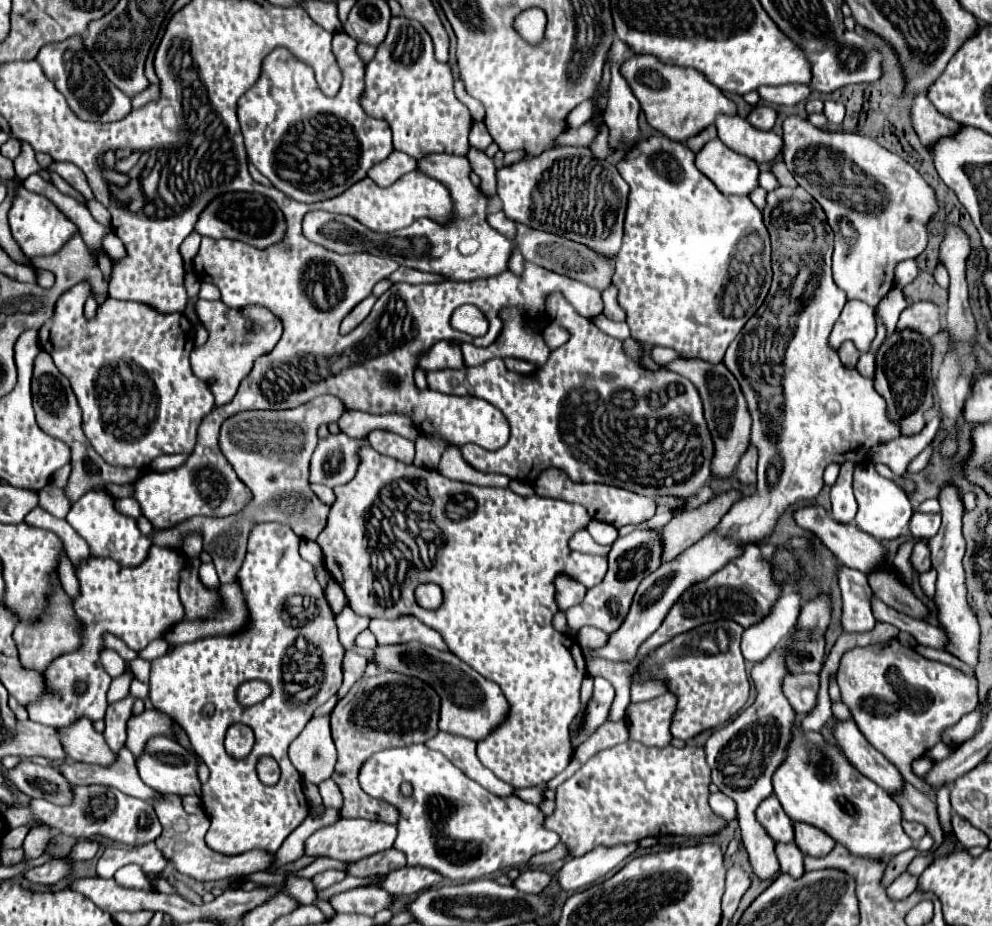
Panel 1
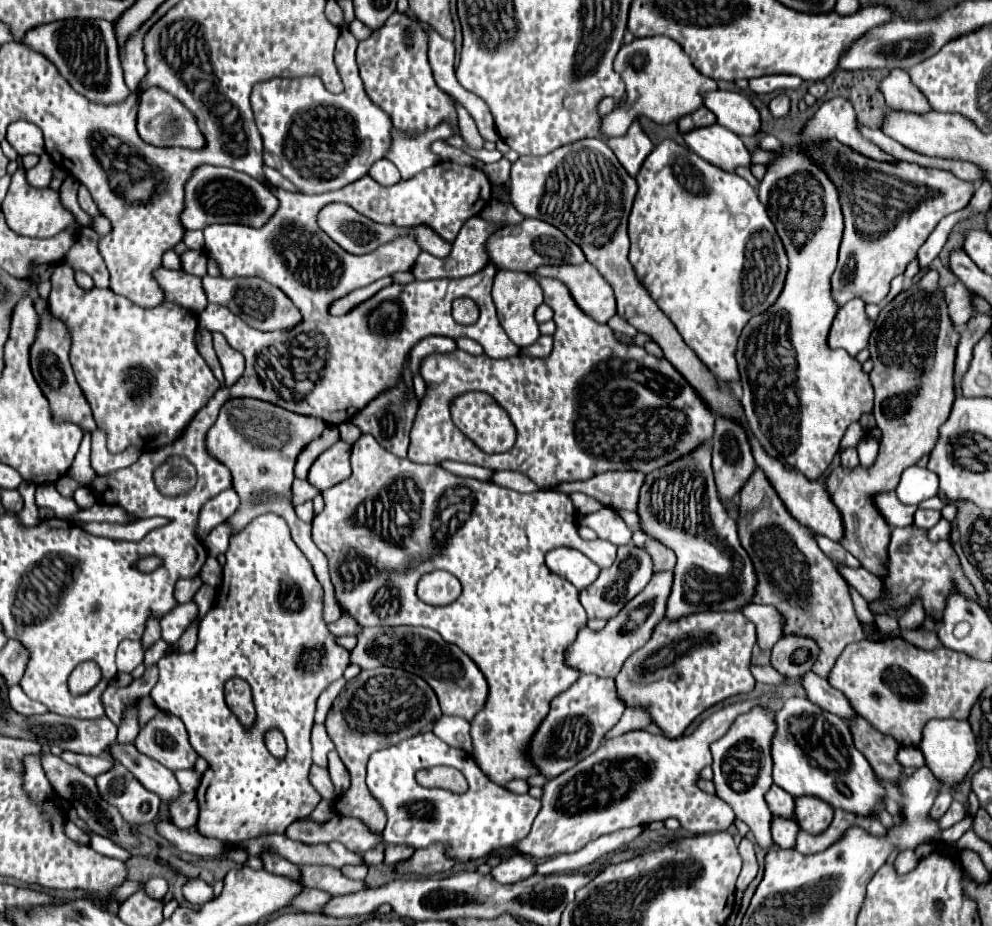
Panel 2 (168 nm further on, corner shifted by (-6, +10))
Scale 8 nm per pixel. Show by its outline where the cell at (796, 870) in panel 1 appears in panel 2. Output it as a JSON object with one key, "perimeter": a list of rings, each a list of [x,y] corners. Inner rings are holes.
{"perimeter":[[[773,817],[771,833],[773,833],[775,845],[779,845],[781,849],[795,849],[797,835],[799,835],[799,825],[793,819]]]}

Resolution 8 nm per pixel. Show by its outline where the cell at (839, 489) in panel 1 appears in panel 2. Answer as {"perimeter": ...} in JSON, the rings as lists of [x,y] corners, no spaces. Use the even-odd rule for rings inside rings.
{"perimeter":[[[847,449],[841,453],[841,465],[847,467],[847,469],[857,469],[857,463],[859,463],[859,455],[855,449]]]}

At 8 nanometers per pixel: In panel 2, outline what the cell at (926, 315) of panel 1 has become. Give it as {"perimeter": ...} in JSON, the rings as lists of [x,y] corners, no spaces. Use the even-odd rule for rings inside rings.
{"perimeter":[[[957,281],[955,285],[945,287],[943,293],[949,307],[949,317],[953,319],[953,327],[957,333],[963,333],[967,327],[967,321],[975,315],[969,299],[969,289],[961,281]]]}

